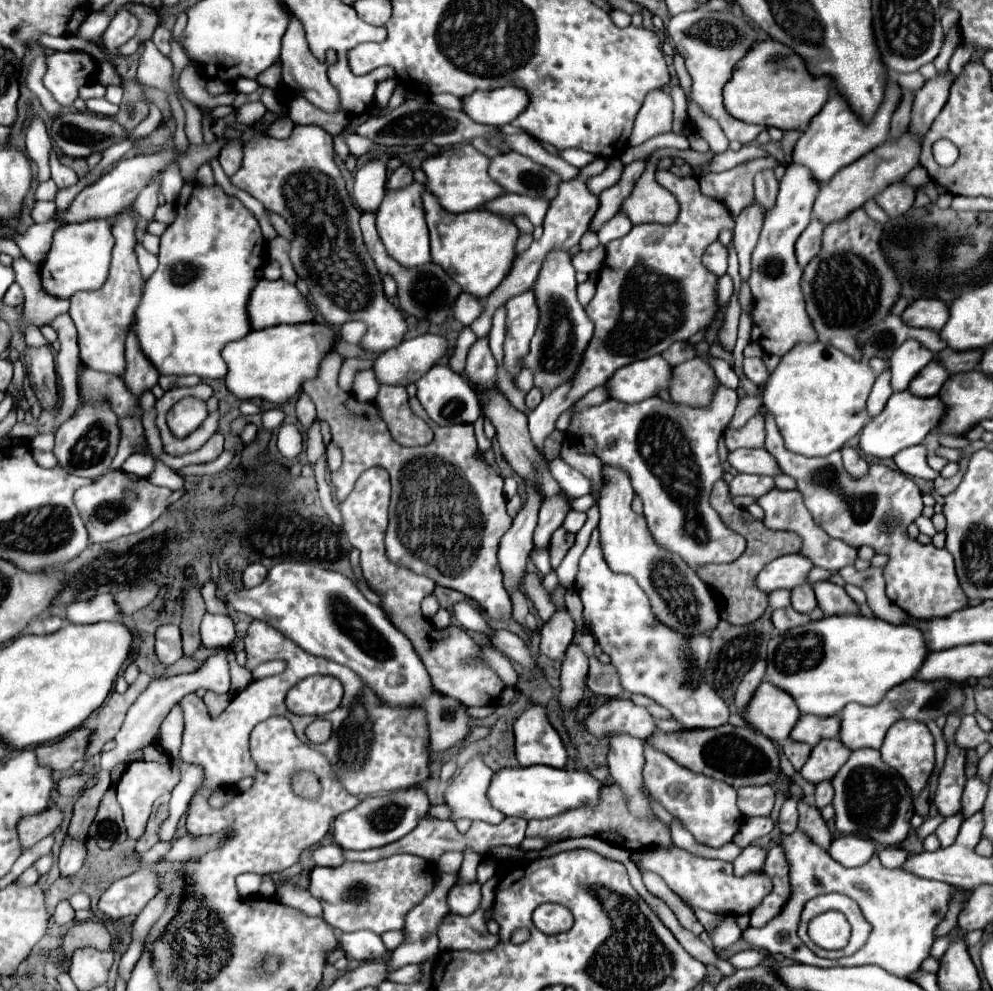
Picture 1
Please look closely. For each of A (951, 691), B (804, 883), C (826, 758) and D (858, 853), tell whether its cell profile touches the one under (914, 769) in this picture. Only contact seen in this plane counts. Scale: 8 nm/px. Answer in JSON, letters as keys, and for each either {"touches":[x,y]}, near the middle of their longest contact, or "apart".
{"A":{"touches":[895,722]},"B":"apart","C":"apart","D":"apart"}

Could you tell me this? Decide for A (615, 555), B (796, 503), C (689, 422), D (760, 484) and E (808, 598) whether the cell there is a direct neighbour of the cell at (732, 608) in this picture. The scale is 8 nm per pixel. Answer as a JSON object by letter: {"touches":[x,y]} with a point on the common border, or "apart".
{"A":{"touches":[710,590]},"B":{"touches":[785,531]},"C":{"touches":[727,527]},"D":{"touches":[729,490]},"E":"apart"}

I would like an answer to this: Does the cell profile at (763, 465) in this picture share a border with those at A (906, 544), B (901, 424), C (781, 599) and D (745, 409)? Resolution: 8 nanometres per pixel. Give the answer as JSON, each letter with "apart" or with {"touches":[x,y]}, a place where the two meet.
{"A":{"touches":[775,459]},"B":"apart","C":"apart","D":"apart"}

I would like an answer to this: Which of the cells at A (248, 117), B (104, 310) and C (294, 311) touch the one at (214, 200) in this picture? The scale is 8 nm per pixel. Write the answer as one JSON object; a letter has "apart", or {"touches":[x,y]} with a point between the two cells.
{"A":"apart","B":{"touches":[137,306]},"C":{"touches":[247,302]}}

